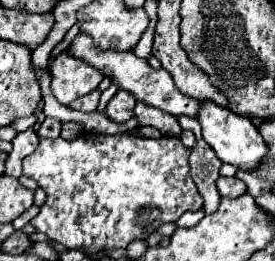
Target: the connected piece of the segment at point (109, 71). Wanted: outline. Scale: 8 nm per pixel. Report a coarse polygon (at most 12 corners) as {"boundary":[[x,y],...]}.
{"boundary":[[88,33],[68,51],[170,115],[198,117],[166,69],[132,51],[102,51]]}

